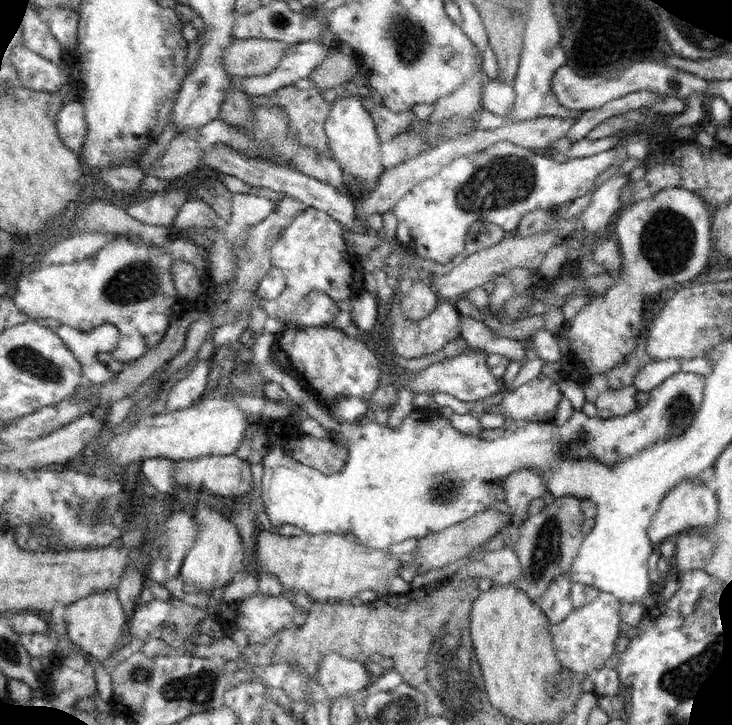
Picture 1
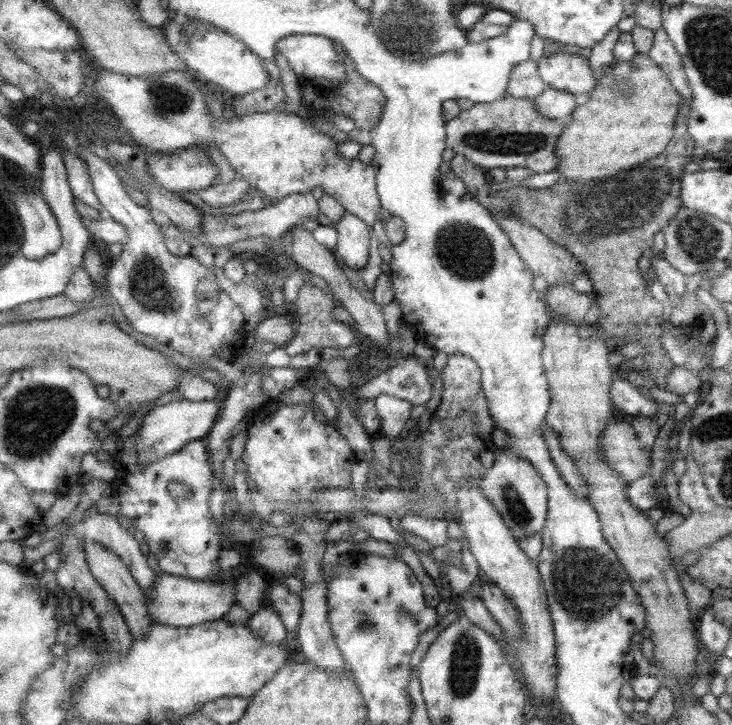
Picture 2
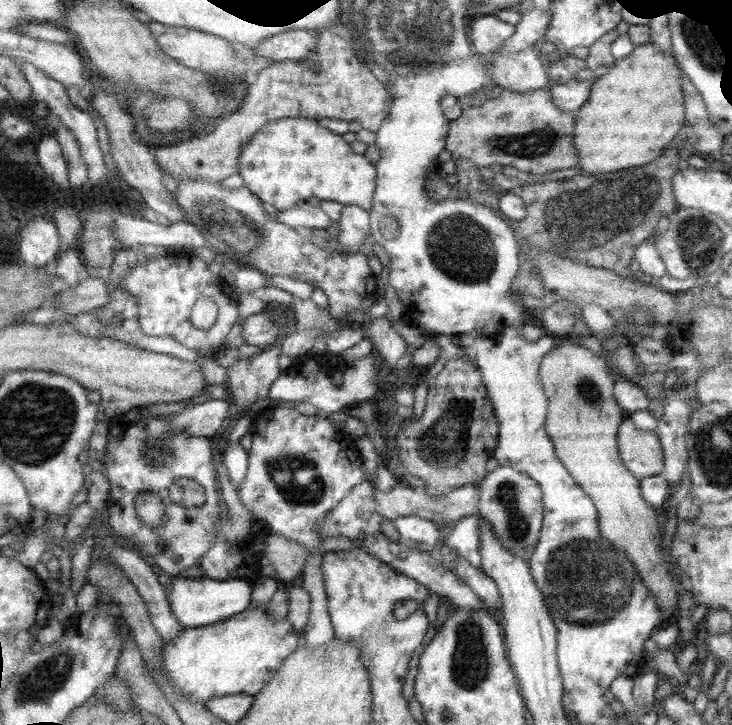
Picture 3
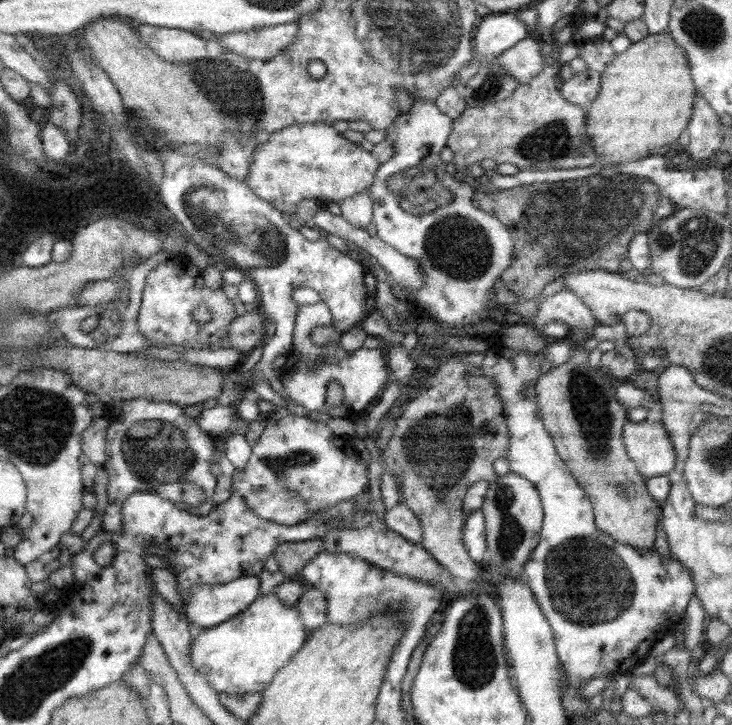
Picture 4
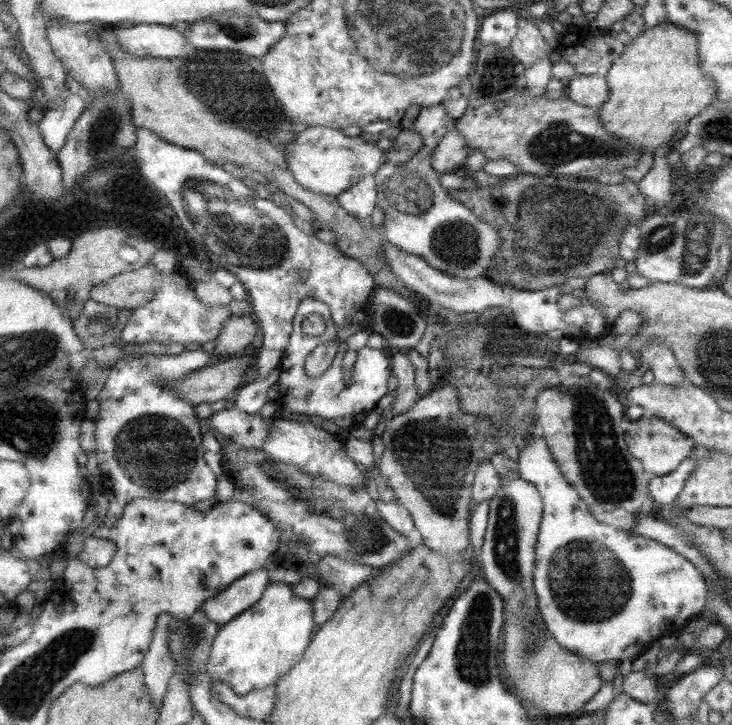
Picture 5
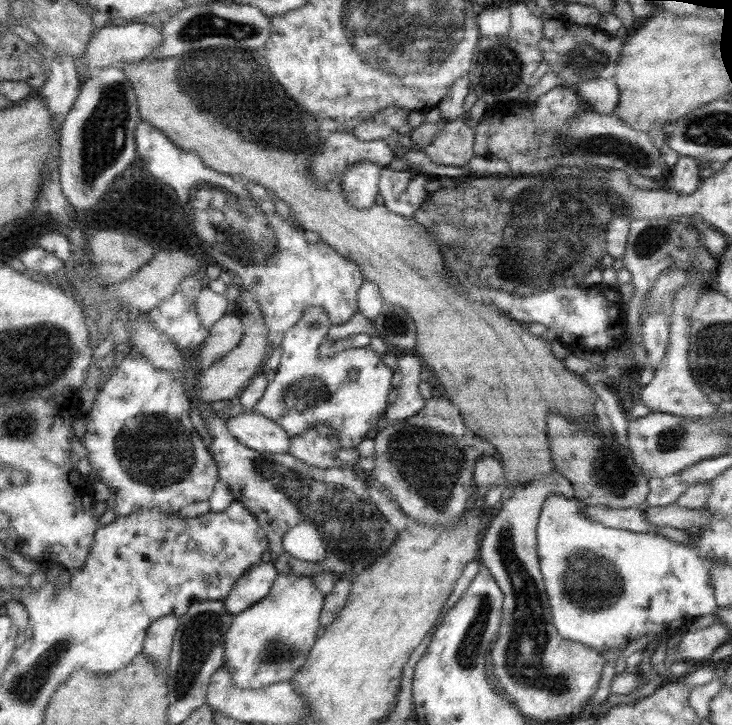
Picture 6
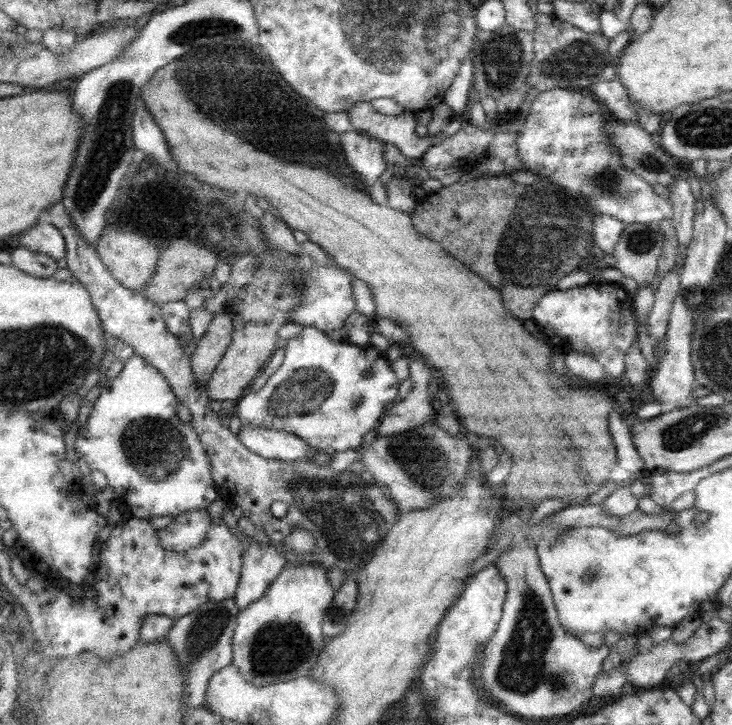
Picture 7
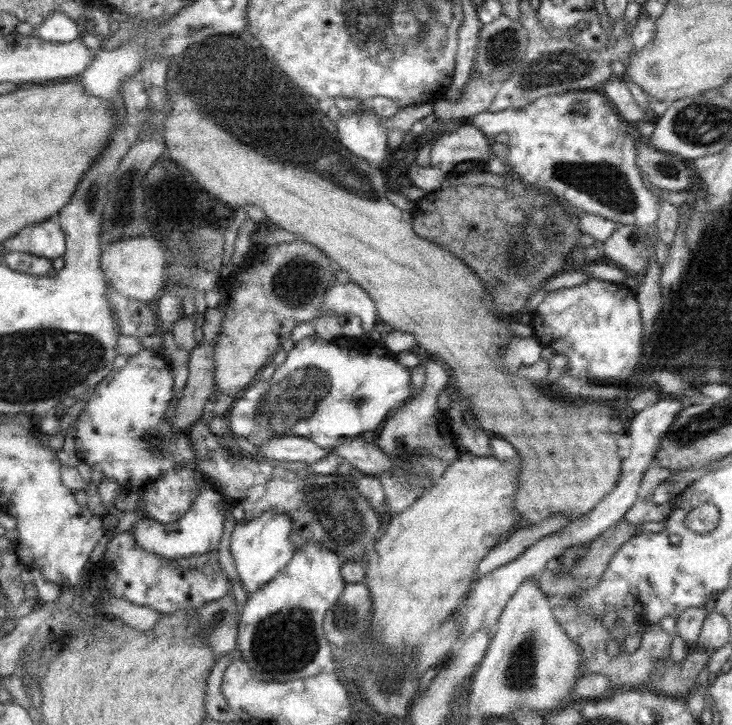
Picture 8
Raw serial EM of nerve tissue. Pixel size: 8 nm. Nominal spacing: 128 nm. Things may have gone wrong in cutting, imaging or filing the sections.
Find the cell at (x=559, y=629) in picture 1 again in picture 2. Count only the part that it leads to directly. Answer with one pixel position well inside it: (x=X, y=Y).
(x=564, y=72)

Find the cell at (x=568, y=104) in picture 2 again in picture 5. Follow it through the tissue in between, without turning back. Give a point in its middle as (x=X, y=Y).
(x=589, y=91)

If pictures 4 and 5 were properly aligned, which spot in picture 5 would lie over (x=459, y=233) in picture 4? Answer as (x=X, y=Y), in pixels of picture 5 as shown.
(x=459, y=233)

